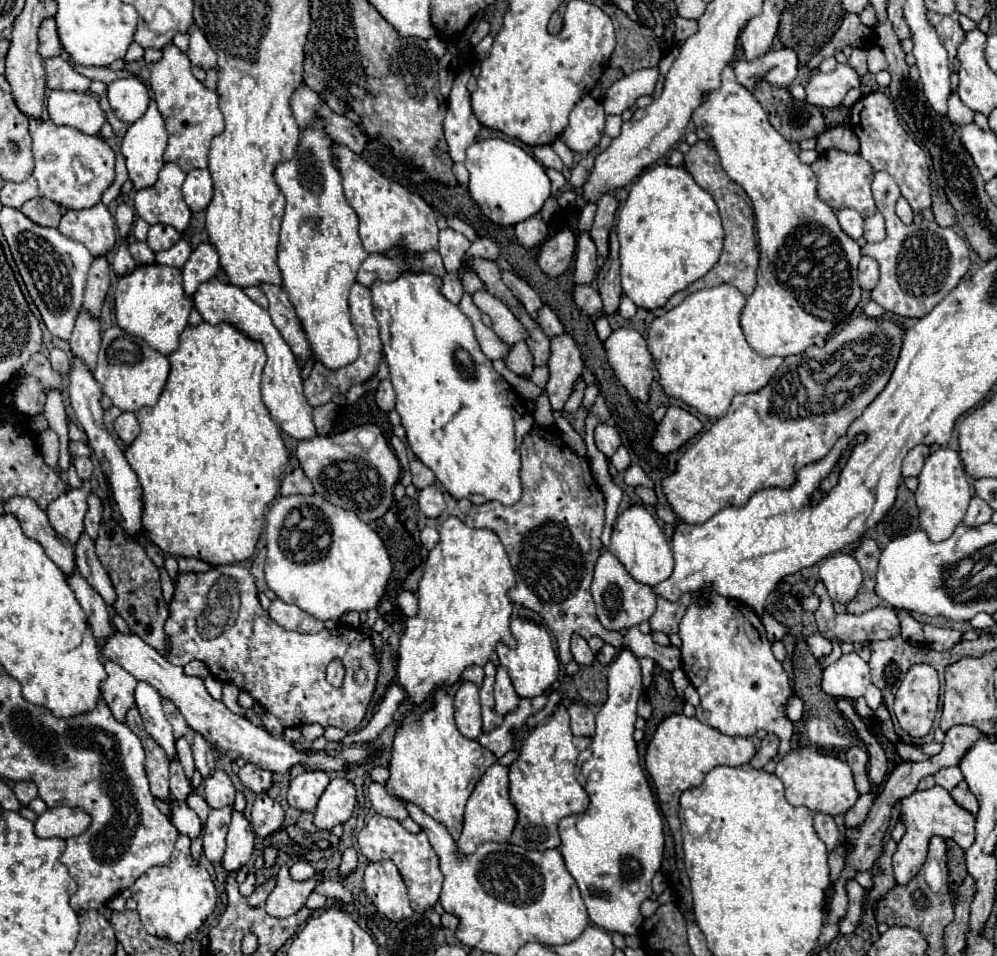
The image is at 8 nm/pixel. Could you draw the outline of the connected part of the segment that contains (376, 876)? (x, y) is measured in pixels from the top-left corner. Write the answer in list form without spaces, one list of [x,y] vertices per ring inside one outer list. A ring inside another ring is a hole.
[[[369,863],[365,869],[365,893],[371,897],[377,911],[391,921],[409,919],[413,915],[407,887],[395,863]]]

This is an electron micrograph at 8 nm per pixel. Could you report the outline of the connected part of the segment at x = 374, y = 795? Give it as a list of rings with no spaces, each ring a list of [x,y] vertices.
[[[371,783],[369,785],[369,791],[367,791],[367,797],[373,805],[373,809],[383,815],[383,817],[391,817],[391,819],[397,819],[397,821],[403,821],[409,813],[405,811],[405,807],[401,807],[401,803],[397,803],[385,789],[381,783]]]

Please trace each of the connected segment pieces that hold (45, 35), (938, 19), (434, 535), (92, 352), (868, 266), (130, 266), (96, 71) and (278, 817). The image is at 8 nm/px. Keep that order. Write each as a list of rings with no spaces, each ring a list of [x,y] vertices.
[[[47,17],[47,19],[41,21],[41,29],[39,29],[39,55],[43,59],[61,55],[61,43],[59,43],[59,35],[57,35],[53,17]]]
[[[927,11],[927,19],[929,23],[935,27],[943,47],[949,53],[949,69],[951,71],[959,71],[959,59],[957,59],[957,47],[963,43],[965,39],[965,31],[961,29],[959,21],[947,15],[939,15],[935,11]]]
[[[425,527],[421,529],[421,543],[427,547],[427,549],[433,549],[439,541],[439,533],[437,529],[431,529],[431,527]]]
[[[81,309],[75,319],[75,329],[69,339],[73,355],[81,355],[91,371],[95,371],[97,351],[101,345],[101,321],[93,317],[87,309]]]
[[[861,257],[859,261],[859,285],[863,291],[871,291],[879,281],[879,267],[875,259]]]
[[[121,237],[119,239],[119,245],[117,245],[117,253],[113,257],[113,271],[121,277],[121,275],[127,275],[129,271],[133,271],[137,267],[137,263],[133,261],[133,257],[129,255],[129,249],[127,249],[127,239]]]
[[[73,65],[81,75],[93,79],[93,81],[105,81],[105,83],[111,83],[115,79],[121,79],[121,77],[129,77],[133,73],[129,71],[111,71],[109,67],[79,67],[79,65]]]
[[[265,791],[257,795],[251,811],[251,825],[257,837],[267,837],[275,829],[279,829],[283,823],[283,817],[285,817],[283,809],[275,799],[271,799]]]

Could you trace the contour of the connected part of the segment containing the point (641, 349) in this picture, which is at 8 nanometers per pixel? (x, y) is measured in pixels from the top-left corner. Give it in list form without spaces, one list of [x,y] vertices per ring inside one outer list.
[[[619,327],[605,339],[603,345],[607,361],[627,393],[633,399],[647,401],[653,381],[653,357],[643,335],[635,329]]]

